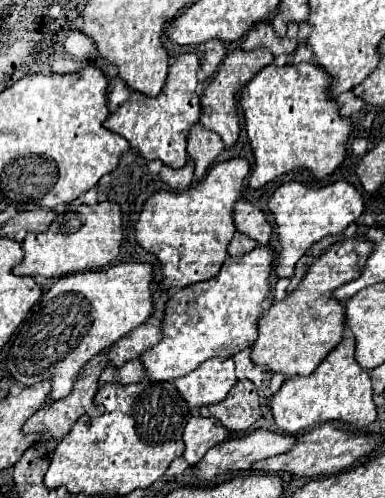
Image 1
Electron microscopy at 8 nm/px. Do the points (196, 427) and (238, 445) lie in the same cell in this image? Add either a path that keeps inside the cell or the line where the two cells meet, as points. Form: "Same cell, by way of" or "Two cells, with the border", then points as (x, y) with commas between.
Two cells, with the border (195, 467), (213, 446), (228, 440), (231, 434)

